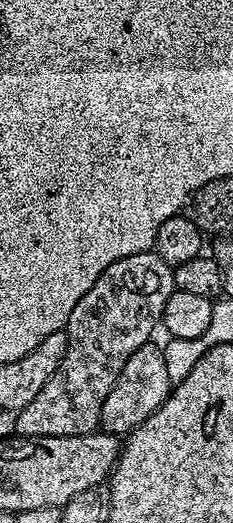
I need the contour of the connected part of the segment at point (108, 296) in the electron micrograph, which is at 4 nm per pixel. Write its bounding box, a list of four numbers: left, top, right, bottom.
[17,249,175,437]

